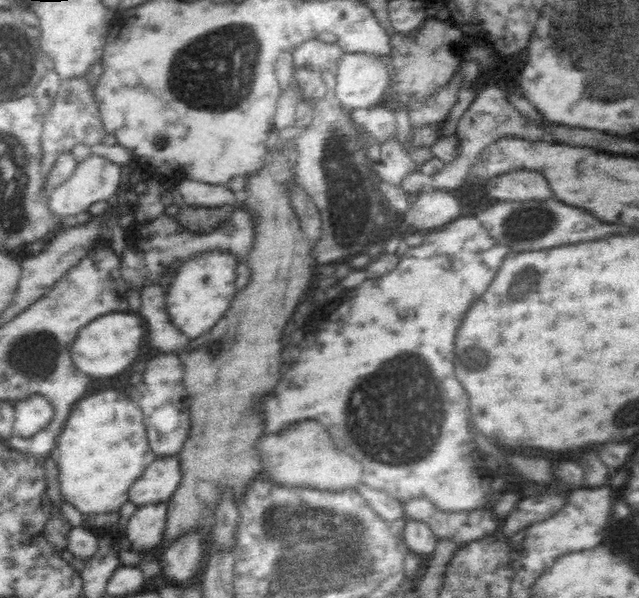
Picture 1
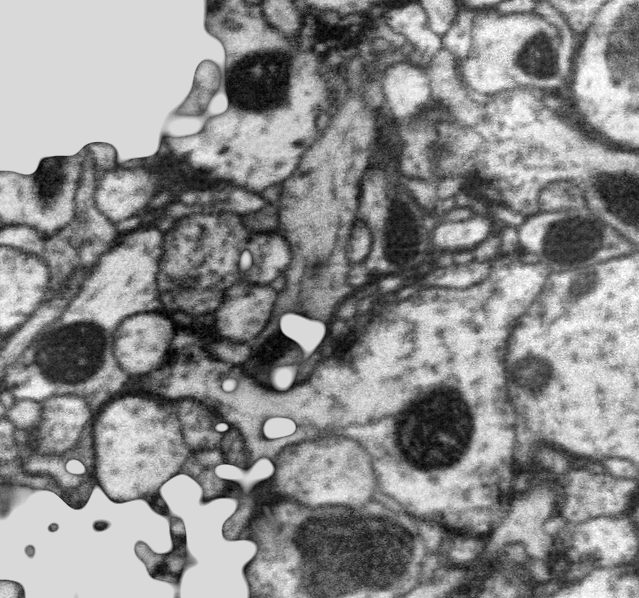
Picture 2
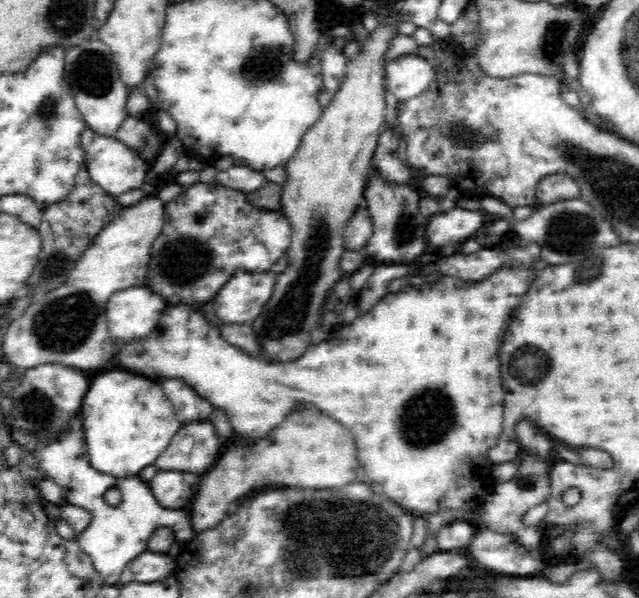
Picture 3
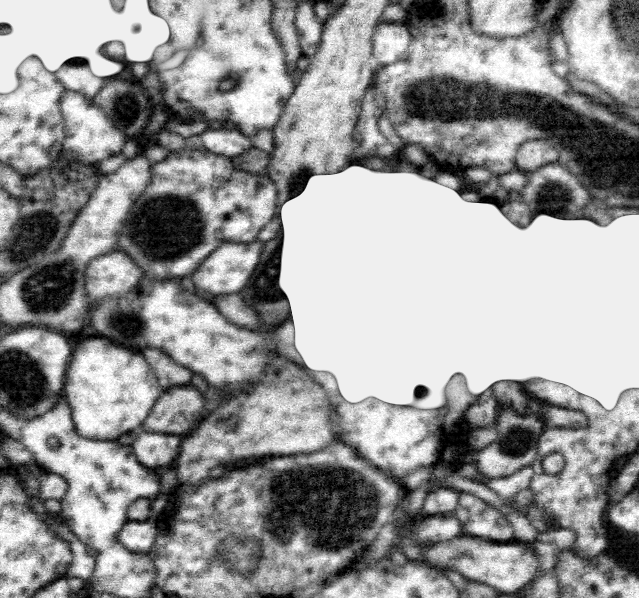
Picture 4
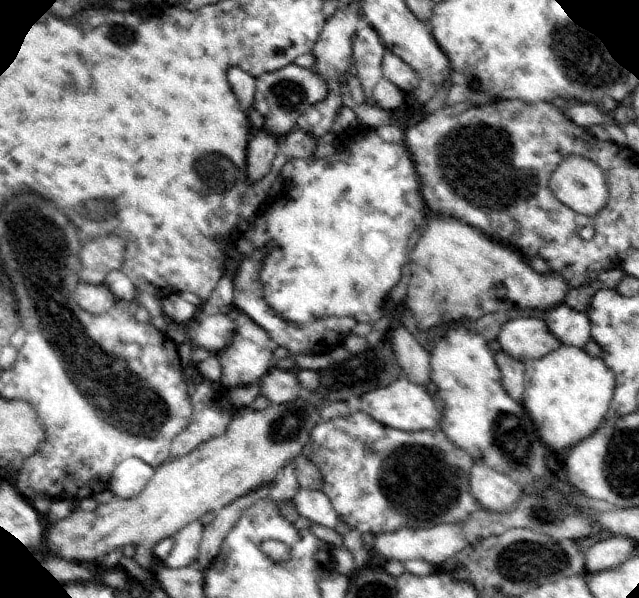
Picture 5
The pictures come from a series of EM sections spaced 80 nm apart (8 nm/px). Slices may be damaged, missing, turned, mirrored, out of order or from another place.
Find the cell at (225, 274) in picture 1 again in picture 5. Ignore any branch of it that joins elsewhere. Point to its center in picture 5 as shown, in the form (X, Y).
(404, 405)

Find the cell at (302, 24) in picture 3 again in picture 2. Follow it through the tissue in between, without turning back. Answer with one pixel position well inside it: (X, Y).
(280, 12)

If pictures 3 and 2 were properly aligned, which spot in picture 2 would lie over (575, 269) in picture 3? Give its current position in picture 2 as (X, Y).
(578, 274)

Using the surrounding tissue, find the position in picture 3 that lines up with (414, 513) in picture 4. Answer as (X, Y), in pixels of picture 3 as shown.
(432, 546)

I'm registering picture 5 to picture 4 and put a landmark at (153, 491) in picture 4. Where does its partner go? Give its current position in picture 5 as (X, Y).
(602, 290)

